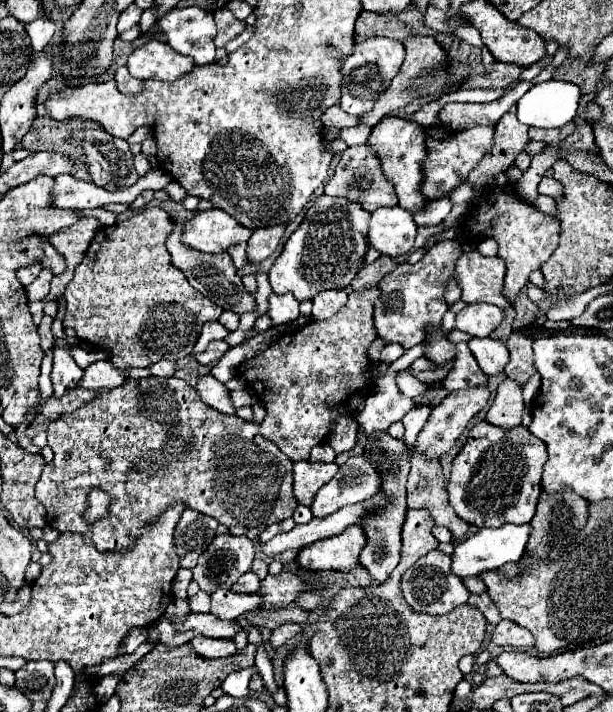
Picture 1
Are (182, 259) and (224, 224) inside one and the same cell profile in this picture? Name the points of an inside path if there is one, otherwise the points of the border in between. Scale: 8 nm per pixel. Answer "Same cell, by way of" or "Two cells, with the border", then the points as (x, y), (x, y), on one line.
Two cells, with the border (182, 224), (183, 234), (181, 240), (187, 247), (190, 247), (191, 249), (196, 249), (200, 252), (207, 252), (208, 254), (219, 254), (228, 251)

